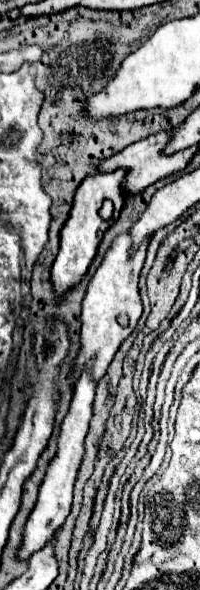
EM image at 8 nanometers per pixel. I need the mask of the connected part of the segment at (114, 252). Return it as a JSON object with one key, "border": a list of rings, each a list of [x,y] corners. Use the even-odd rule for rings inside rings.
{"border":[[[125,232],[113,242],[113,246],[109,248],[109,252],[103,258],[103,264],[97,268],[93,280],[89,282],[87,294],[83,298],[83,312],[81,312],[81,350],[71,368],[73,384],[83,374],[83,370],[89,362],[93,362],[93,366],[89,370],[91,376],[95,380],[101,380],[105,376],[115,352],[119,350],[121,342],[137,326],[137,320],[141,316],[141,298],[139,298],[137,284],[139,284],[139,272],[145,262],[147,242],[143,242],[133,256],[129,256],[129,246],[131,246],[131,238]],[[119,314],[127,314],[127,320],[129,320],[127,326],[121,326],[117,322]]]}

